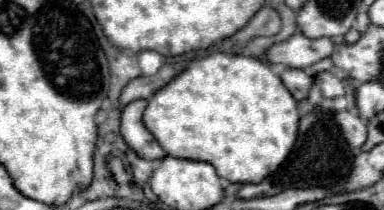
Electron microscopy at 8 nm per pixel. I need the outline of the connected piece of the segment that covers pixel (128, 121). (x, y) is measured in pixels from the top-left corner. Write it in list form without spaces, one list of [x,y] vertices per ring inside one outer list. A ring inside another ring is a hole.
[[[138,99],[128,103],[124,107],[122,117],[120,117],[120,133],[128,147],[142,159],[164,159],[166,153],[154,139],[154,135],[144,127],[142,123],[142,113],[144,113],[146,101]]]

